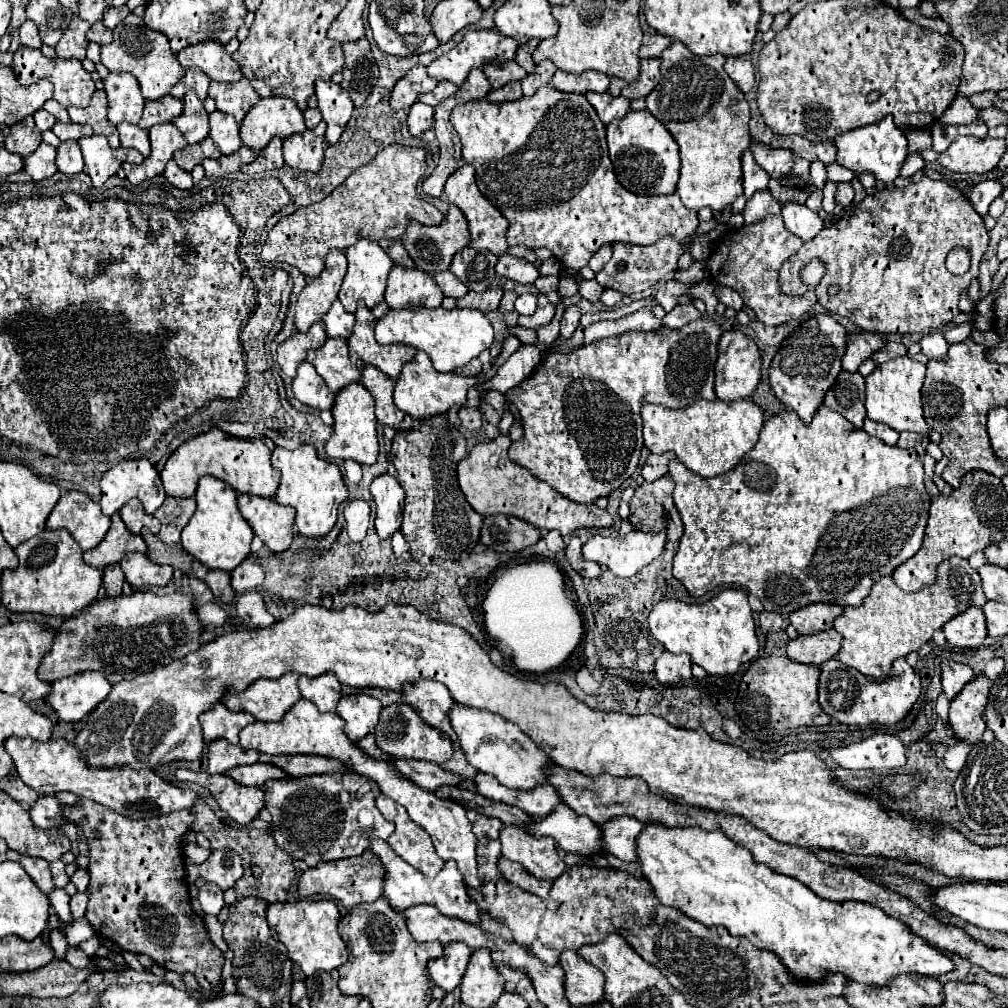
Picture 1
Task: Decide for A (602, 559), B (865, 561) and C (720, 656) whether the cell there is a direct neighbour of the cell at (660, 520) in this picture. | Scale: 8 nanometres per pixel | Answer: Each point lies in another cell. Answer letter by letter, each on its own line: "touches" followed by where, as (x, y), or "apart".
A: touches (653, 531)
B: touches (676, 506)
C: apart

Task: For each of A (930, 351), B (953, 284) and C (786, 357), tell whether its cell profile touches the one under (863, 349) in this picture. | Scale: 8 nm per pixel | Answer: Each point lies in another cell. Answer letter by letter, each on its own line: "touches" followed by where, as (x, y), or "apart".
A: apart
B: touches (876, 333)
C: touches (843, 355)

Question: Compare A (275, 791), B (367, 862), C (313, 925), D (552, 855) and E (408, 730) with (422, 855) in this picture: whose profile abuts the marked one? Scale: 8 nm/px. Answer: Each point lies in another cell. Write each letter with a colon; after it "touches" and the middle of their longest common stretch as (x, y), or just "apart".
A: touches (384, 817)
B: apart
C: apart
D: apart
E: apart

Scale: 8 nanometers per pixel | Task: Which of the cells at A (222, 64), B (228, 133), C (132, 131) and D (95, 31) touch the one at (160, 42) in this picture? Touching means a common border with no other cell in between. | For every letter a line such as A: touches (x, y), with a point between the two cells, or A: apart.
A: touches (179, 62)
B: apart
C: apart
D: touches (111, 41)

